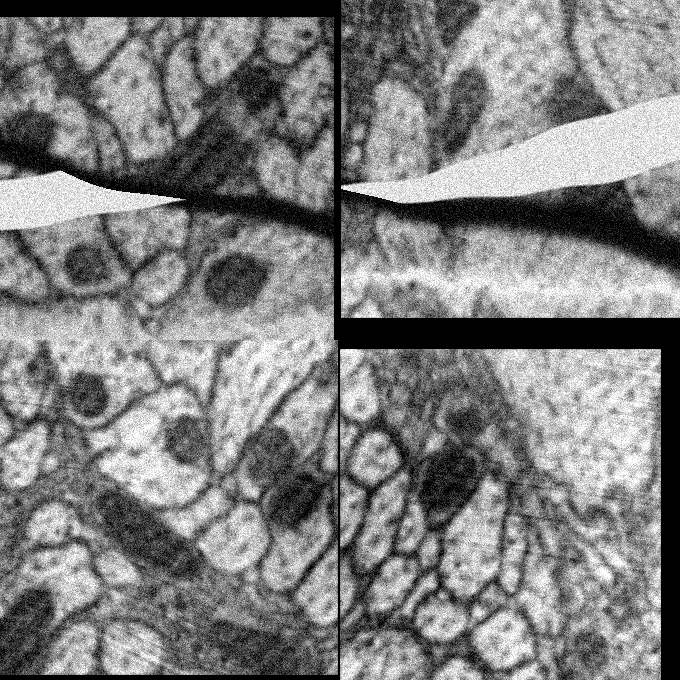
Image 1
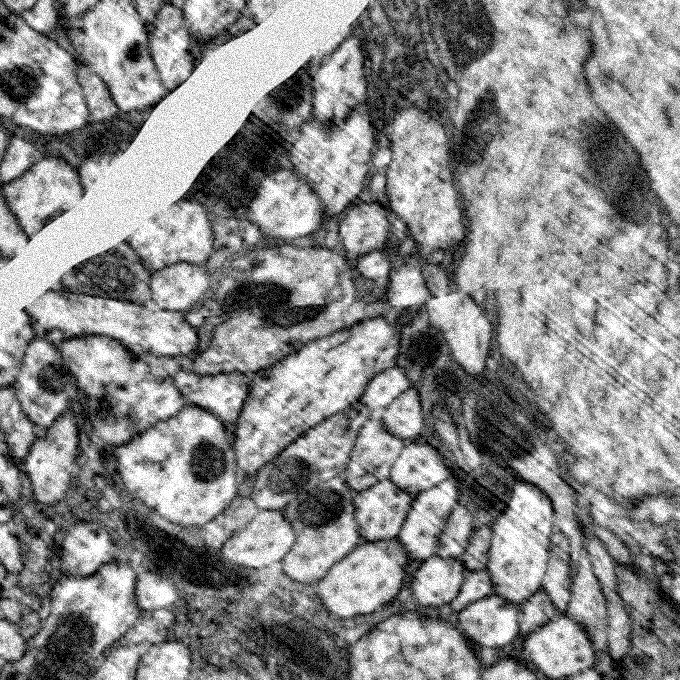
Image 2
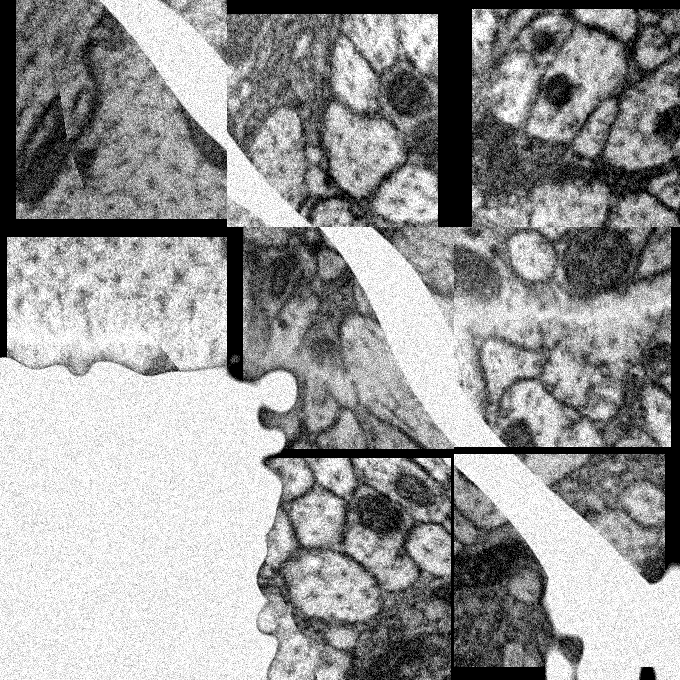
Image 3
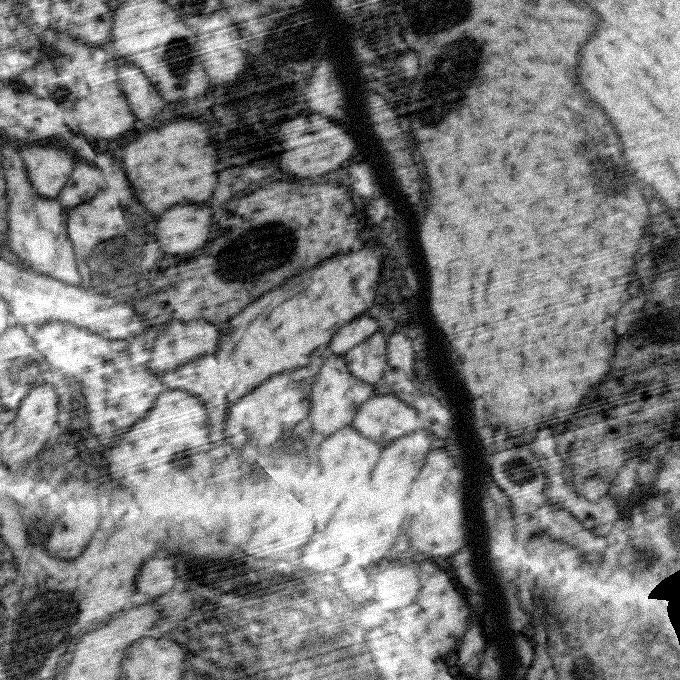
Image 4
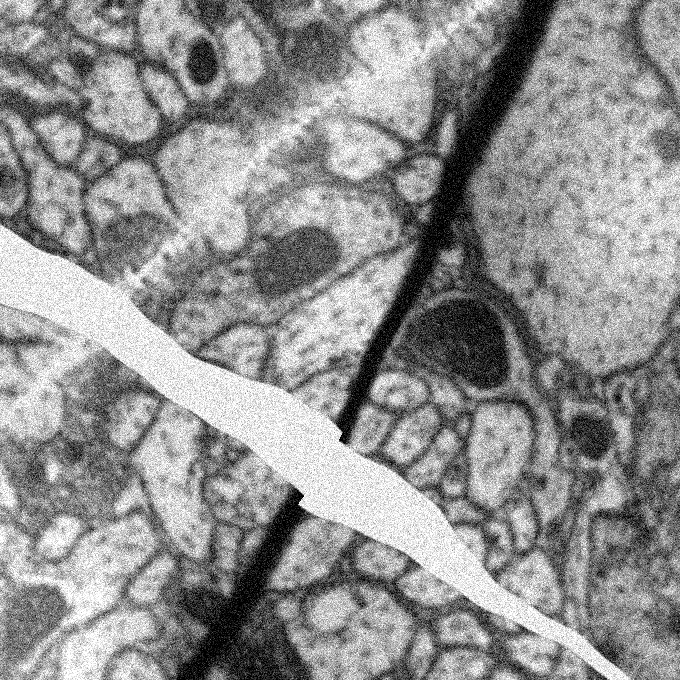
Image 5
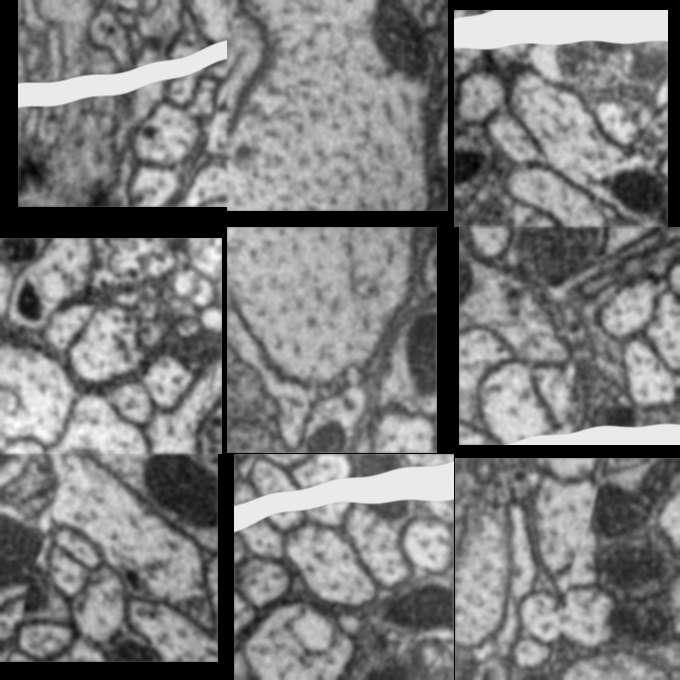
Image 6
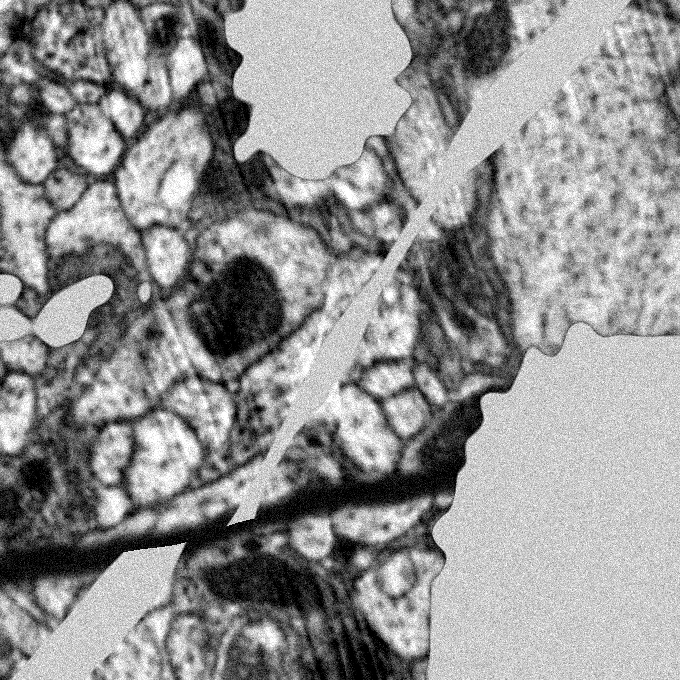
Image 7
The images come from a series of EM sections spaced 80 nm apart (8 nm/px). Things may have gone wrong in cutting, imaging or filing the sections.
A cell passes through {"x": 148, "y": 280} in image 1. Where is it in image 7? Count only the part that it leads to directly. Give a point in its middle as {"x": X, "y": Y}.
{"x": 166, "y": 251}

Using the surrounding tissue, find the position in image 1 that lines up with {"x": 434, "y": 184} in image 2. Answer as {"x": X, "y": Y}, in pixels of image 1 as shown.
{"x": 413, "y": 167}

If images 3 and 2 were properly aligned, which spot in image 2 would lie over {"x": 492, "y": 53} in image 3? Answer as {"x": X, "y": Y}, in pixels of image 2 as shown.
{"x": 192, "y": 7}

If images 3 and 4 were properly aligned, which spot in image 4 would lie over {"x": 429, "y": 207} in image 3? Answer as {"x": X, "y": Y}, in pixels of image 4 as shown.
{"x": 285, "y": 162}

